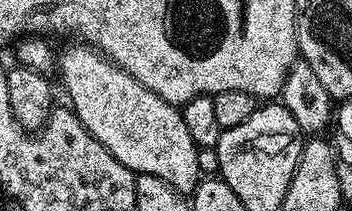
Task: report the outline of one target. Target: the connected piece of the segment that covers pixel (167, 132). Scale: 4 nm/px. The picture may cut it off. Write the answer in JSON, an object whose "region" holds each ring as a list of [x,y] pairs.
{"region":[[[83,43],[71,44],[75,45],[69,46],[64,53],[58,54],[57,77],[63,80],[63,89],[67,92],[68,99],[71,100],[68,101],[69,107],[89,131],[89,135],[93,135],[93,139],[97,139],[97,143],[101,143],[101,147],[105,147],[105,151],[113,155],[113,159],[129,167],[132,173],[157,175],[181,194],[194,193],[201,180],[197,163],[200,148],[193,143],[193,135],[189,135],[189,127],[185,127],[182,112],[165,99],[161,99],[161,95],[149,91],[149,87],[137,83],[133,75],[129,75],[124,69],[114,65],[94,48]]]}

